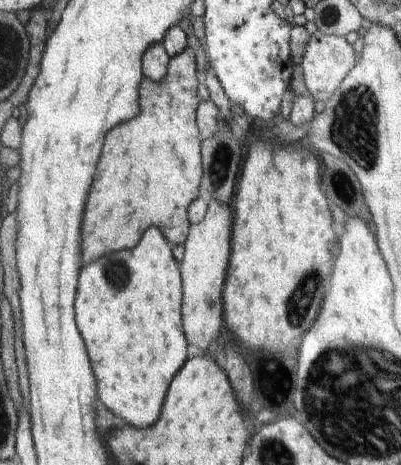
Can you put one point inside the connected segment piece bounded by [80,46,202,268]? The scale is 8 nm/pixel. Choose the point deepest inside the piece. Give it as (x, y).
(150, 168)

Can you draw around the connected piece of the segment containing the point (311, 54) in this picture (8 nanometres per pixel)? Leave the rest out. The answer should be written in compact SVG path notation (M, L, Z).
M317 31L309 38L301 62L304 82L315 101L326 102L340 86L345 76L356 66L356 51L345 37L325 35Z

